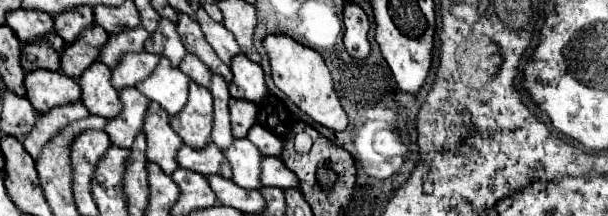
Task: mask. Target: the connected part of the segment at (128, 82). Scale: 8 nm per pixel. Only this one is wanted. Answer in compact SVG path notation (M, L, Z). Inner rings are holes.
M127 53L127 57L123 57L123 61L119 63L119 69L115 69L113 73L113 87L117 91L127 89L127 87L135 87L137 83L145 81L155 67L159 65L159 55L151 55L151 53Z

